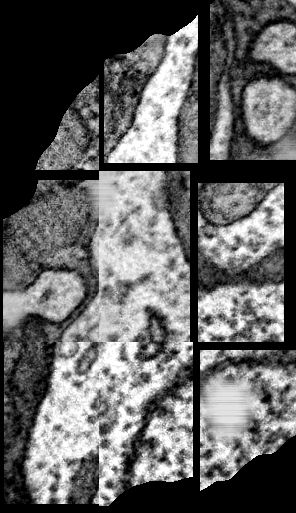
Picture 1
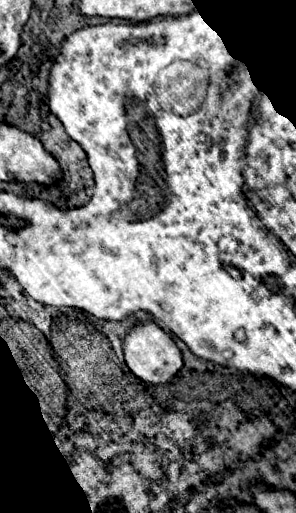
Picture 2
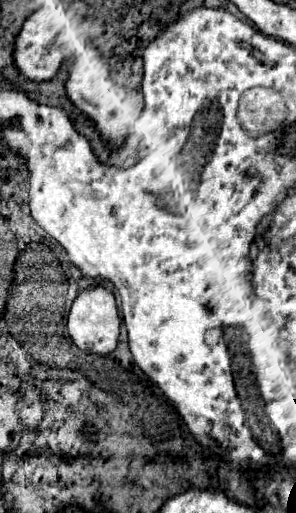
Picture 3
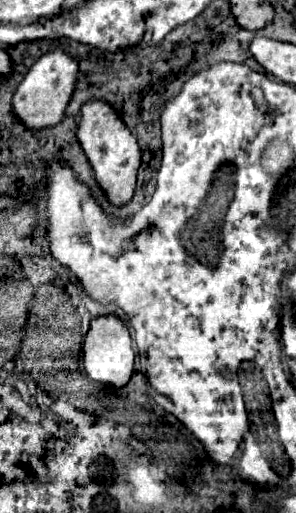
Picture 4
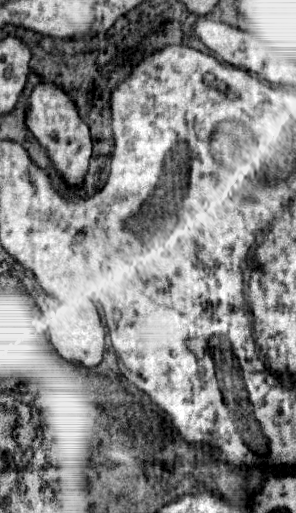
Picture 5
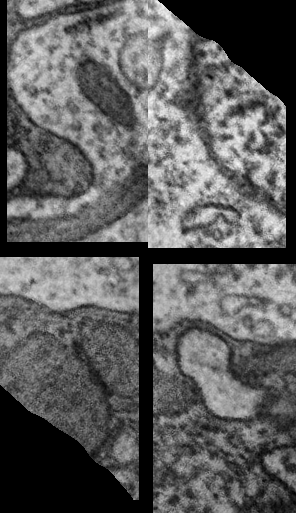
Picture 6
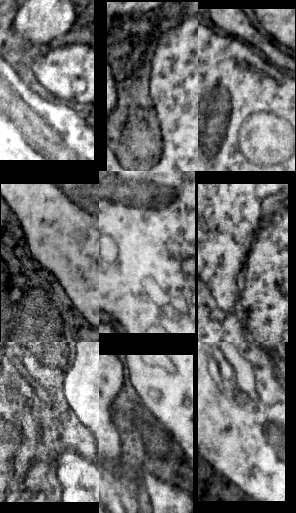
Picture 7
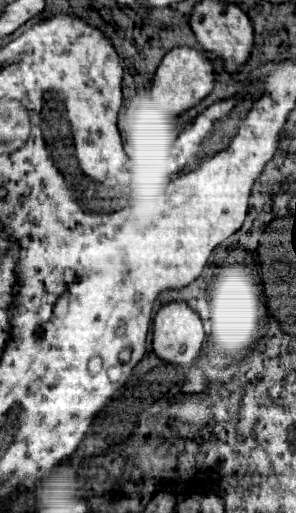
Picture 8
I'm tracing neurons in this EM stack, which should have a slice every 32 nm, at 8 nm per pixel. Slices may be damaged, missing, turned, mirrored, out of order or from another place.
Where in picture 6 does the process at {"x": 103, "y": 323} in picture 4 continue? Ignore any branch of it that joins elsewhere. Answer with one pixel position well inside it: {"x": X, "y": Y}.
{"x": 204, "y": 356}

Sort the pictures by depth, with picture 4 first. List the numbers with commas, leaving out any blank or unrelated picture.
4, 5, 3, 2, 8, 1, 6, 7

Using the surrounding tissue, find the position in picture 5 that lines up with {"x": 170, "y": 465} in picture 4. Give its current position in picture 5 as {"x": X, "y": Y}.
{"x": 143, "y": 441}

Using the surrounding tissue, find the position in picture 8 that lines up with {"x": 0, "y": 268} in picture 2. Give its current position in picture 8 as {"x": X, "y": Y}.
{"x": 255, "y": 172}

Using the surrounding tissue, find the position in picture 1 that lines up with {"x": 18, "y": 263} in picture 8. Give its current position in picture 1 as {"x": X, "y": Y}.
{"x": 213, "y": 373}

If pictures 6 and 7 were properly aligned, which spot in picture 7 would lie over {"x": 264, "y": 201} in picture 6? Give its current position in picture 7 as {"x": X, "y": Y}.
{"x": 248, "y": 332}

